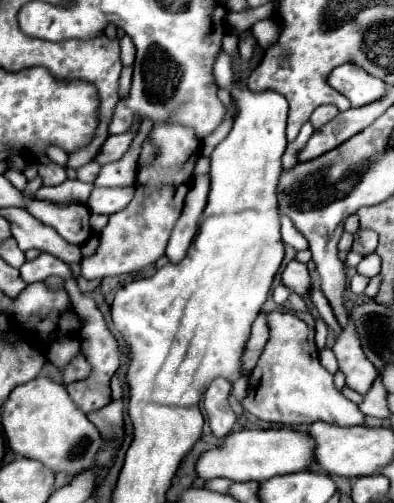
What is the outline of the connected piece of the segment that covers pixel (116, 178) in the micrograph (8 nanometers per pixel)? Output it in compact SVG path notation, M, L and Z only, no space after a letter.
M144 120L130 150L124 154L122 160L114 162L114 164L106 164L102 166L100 170L100 176L94 180L94 186L98 188L116 188L116 186L132 186L134 182L134 166L136 166L136 160L140 156L142 144L145 141L147 135L152 128L152 120Z

